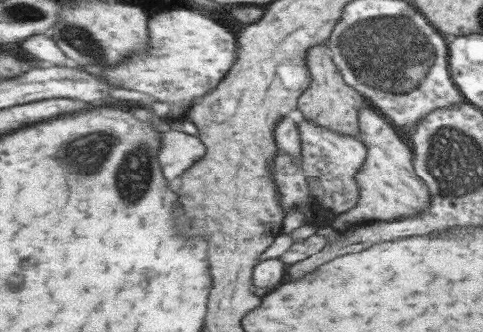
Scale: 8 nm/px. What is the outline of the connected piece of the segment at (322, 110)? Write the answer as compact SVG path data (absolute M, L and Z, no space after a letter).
M324 44L308 51L311 86L300 96L298 109L309 122L352 137L357 134L357 112L363 109L363 98L357 94L358 90L345 83L345 76L331 56L332 52Z

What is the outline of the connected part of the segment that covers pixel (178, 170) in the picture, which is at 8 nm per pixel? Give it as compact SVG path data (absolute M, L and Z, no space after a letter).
M165 131L161 137L159 162L167 180L183 176L201 156L205 156L205 144L198 136L181 131Z

